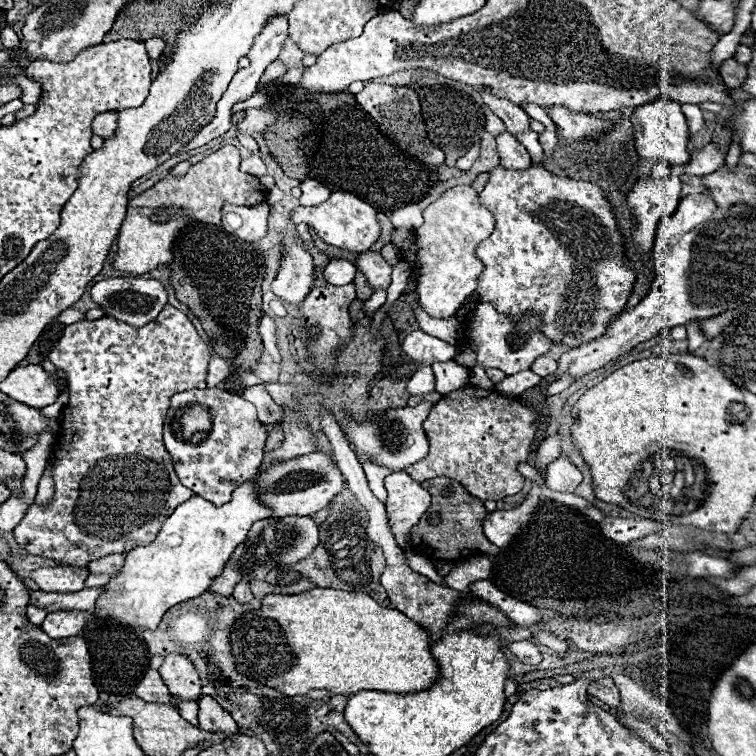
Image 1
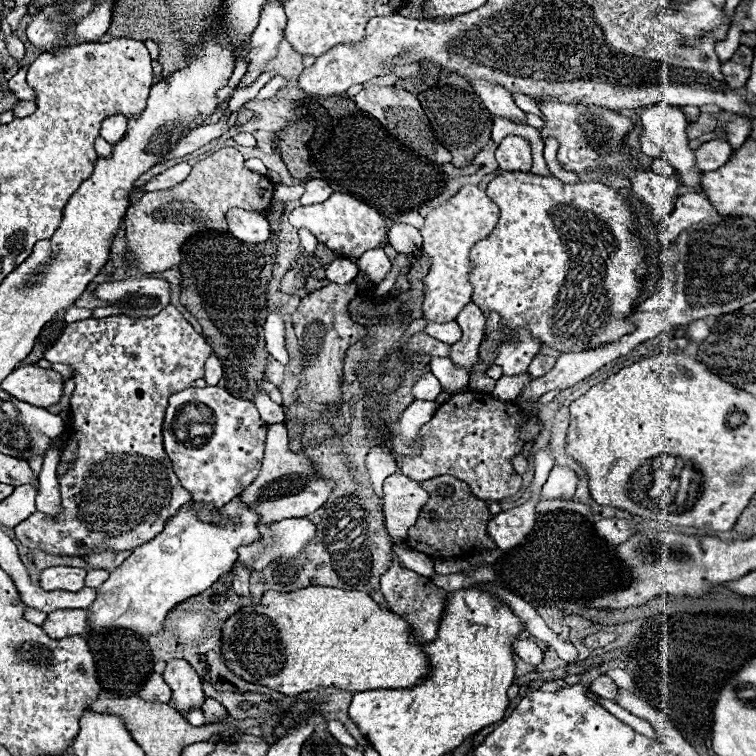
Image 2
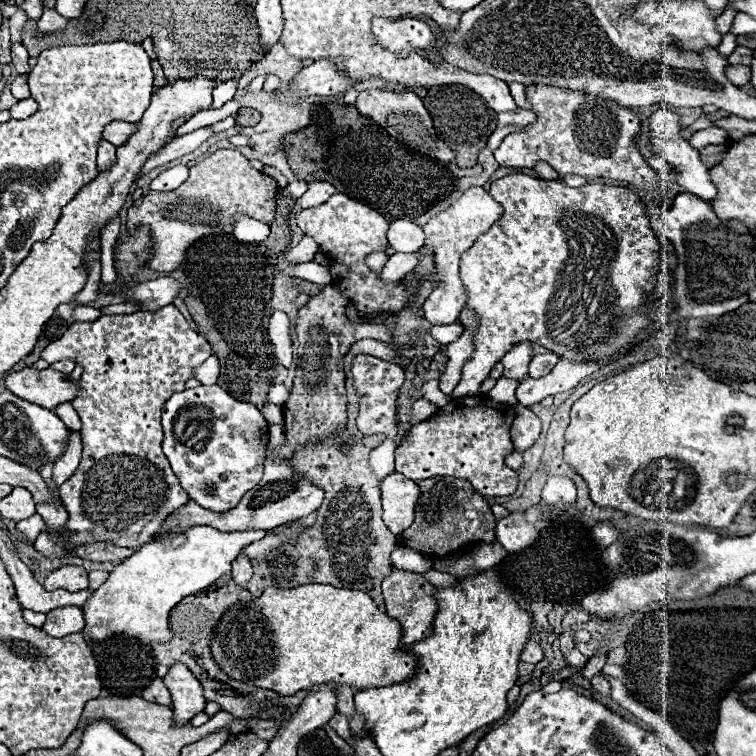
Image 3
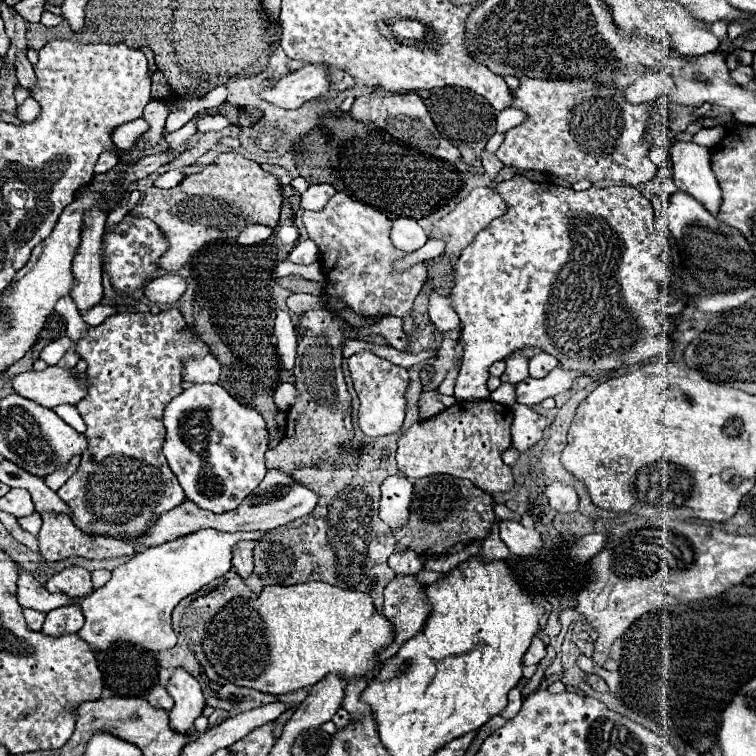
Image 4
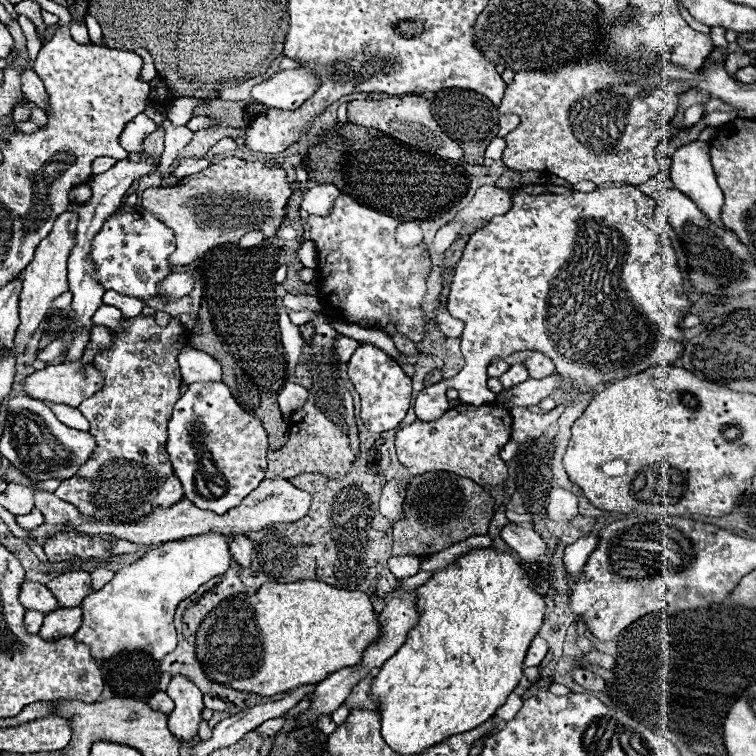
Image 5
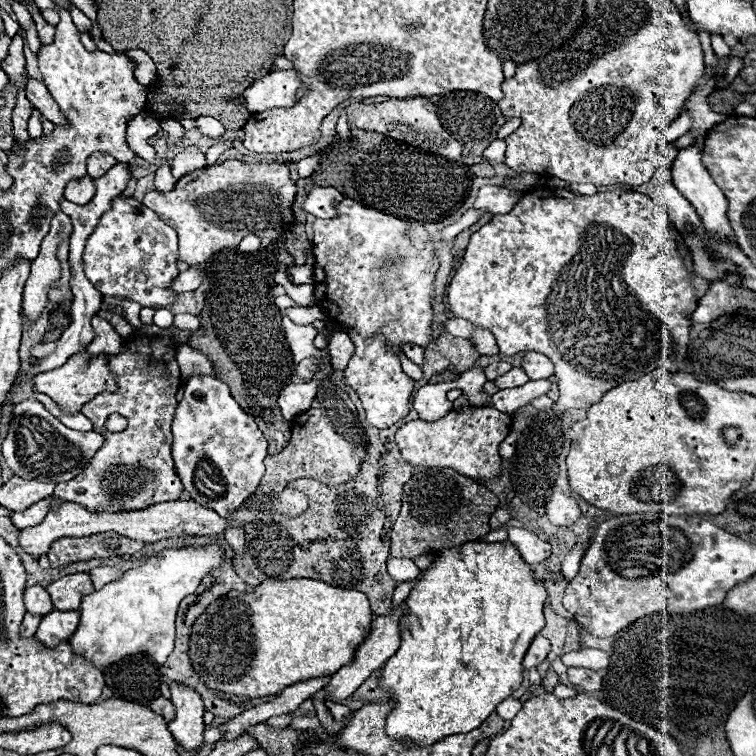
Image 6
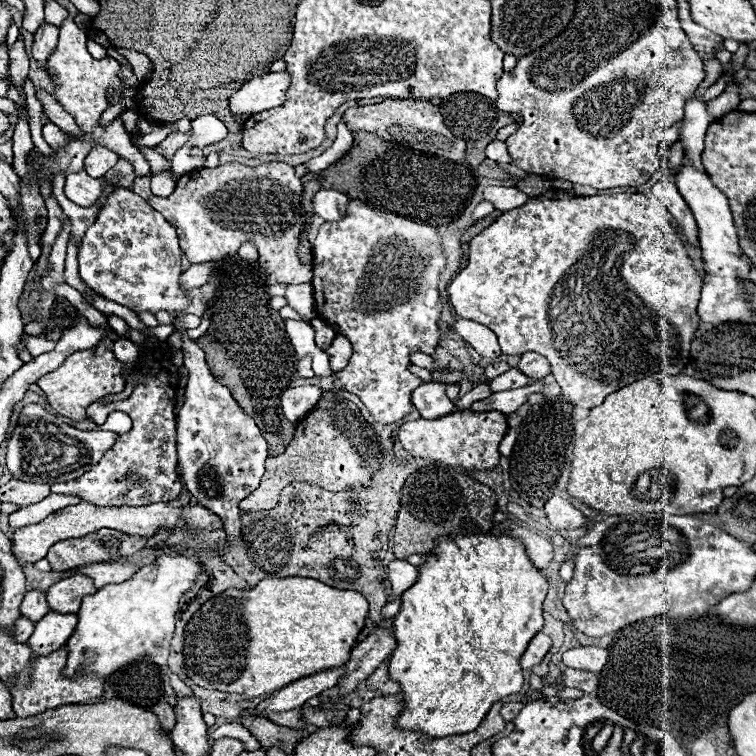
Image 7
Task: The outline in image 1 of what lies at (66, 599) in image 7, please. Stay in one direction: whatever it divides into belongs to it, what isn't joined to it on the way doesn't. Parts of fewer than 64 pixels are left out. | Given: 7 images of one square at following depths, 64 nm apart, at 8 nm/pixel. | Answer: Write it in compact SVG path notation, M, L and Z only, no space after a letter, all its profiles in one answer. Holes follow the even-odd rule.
M54 566L38 568L30 572L30 578L38 584L42 592L78 592L84 588L88 568L74 566Z

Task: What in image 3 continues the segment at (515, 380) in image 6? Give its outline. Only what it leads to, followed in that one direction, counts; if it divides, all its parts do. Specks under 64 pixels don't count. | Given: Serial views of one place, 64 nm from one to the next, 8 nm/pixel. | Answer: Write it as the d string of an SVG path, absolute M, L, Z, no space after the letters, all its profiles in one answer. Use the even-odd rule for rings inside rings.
M518 342L514 344L504 358L500 360L504 364L504 378L512 380L524 380L528 376L528 364L532 360L532 342Z

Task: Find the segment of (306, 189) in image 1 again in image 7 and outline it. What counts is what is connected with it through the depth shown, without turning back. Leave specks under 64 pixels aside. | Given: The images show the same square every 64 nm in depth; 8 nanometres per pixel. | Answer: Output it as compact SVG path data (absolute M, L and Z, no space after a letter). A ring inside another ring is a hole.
M322 188L312 196L314 214L328 220L328 222L340 220L340 216L346 214L346 204L348 204L348 196L336 192L336 190Z

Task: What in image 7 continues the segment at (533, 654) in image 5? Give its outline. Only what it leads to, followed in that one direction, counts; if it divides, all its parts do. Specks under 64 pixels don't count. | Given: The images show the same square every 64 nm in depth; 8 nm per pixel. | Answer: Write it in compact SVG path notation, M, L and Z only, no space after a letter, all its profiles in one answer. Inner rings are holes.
M538 632L538 634L530 640L530 644L528 644L526 652L524 652L524 654L522 654L522 658L520 658L522 668L532 668L532 666L540 664L540 662L542 662L542 658L546 656L546 652L550 650L550 646L552 646L550 636L546 636L546 634Z

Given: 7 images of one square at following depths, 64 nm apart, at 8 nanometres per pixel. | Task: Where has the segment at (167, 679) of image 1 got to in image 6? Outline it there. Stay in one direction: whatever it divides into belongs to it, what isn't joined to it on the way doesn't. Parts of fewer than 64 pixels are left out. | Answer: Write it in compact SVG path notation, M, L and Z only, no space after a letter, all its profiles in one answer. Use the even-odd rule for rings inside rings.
M172 682L170 692L172 702L176 706L176 716L172 722L168 722L172 736L186 750L200 750L200 746L204 744L204 706L200 694L182 682Z

